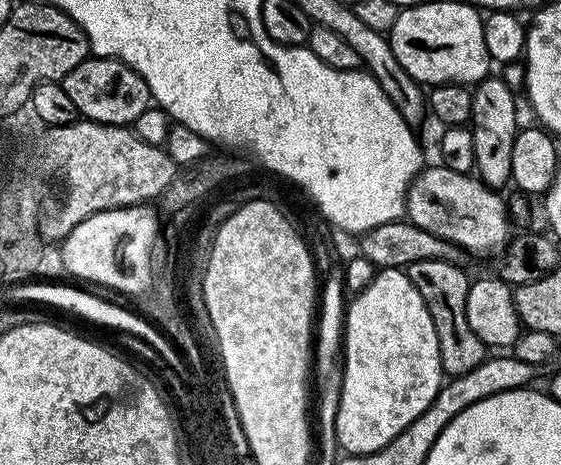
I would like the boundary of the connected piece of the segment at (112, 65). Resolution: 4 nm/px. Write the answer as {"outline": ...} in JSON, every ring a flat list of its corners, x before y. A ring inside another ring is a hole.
{"outline":[[92,55,86,57,85,61,79,63,79,67,75,67,75,71,71,71,59,84,63,91,67,93,68,98,75,103,78,114,84,120,97,121,101,125,132,126,133,121,139,119,139,115,143,115,143,111,151,108,147,83,131,67,127,67,123,62,110,57,95,57]]}

